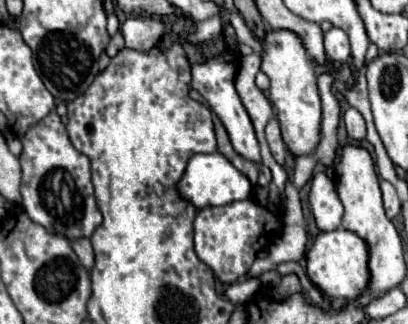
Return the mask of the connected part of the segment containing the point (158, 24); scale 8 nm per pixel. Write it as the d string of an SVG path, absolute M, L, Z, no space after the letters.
M128 17L120 25L120 31L124 35L126 47L148 51L162 39L164 31L168 31L170 27L172 25L168 23L168 19L162 17Z

